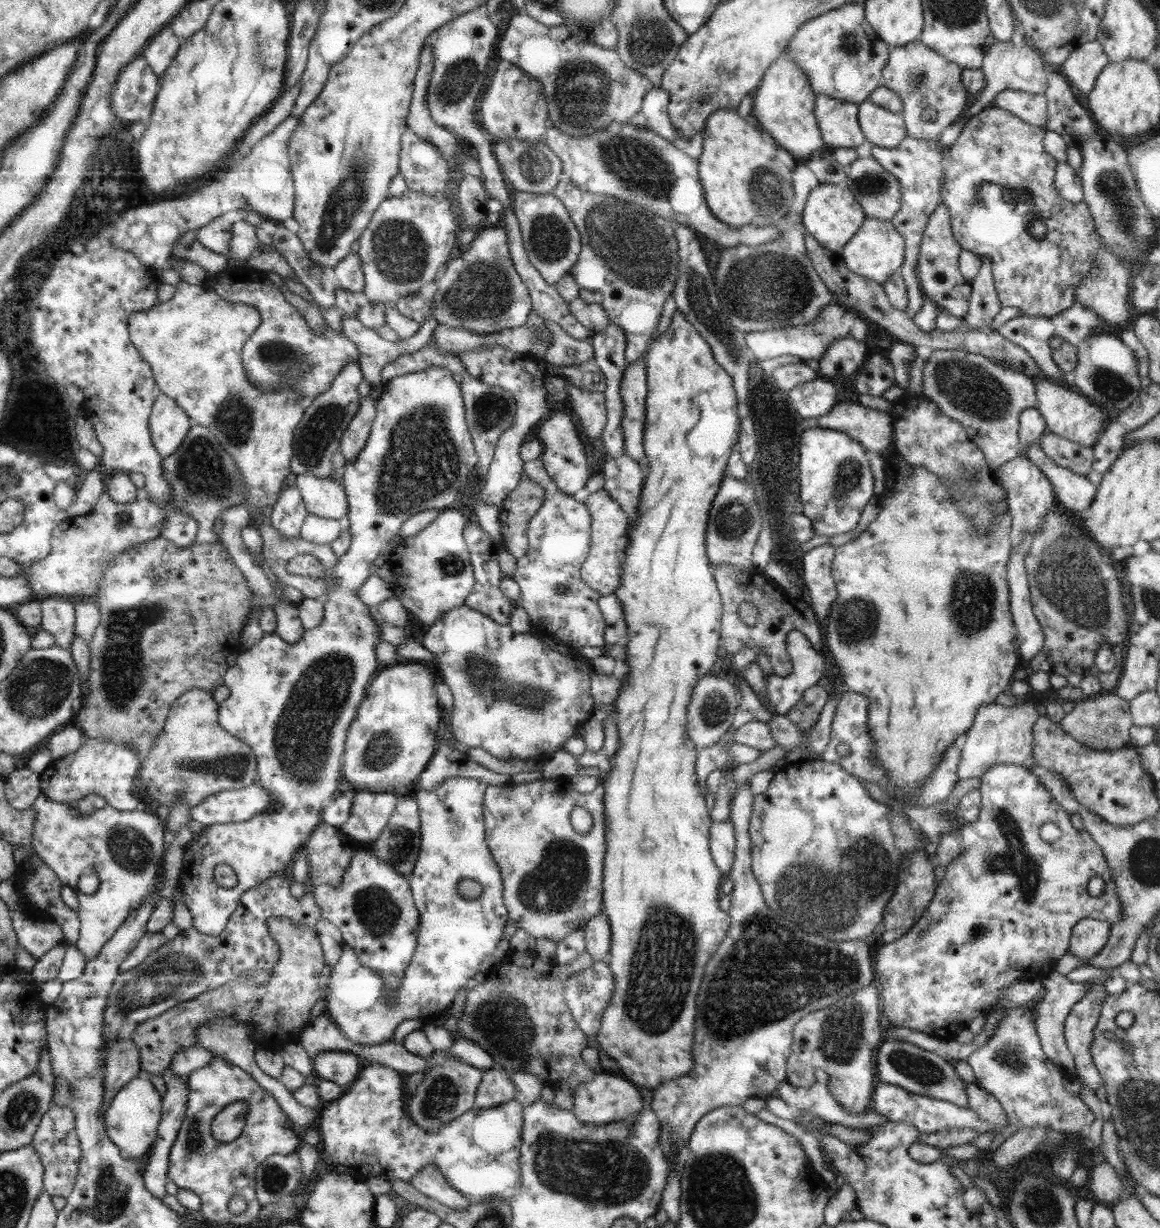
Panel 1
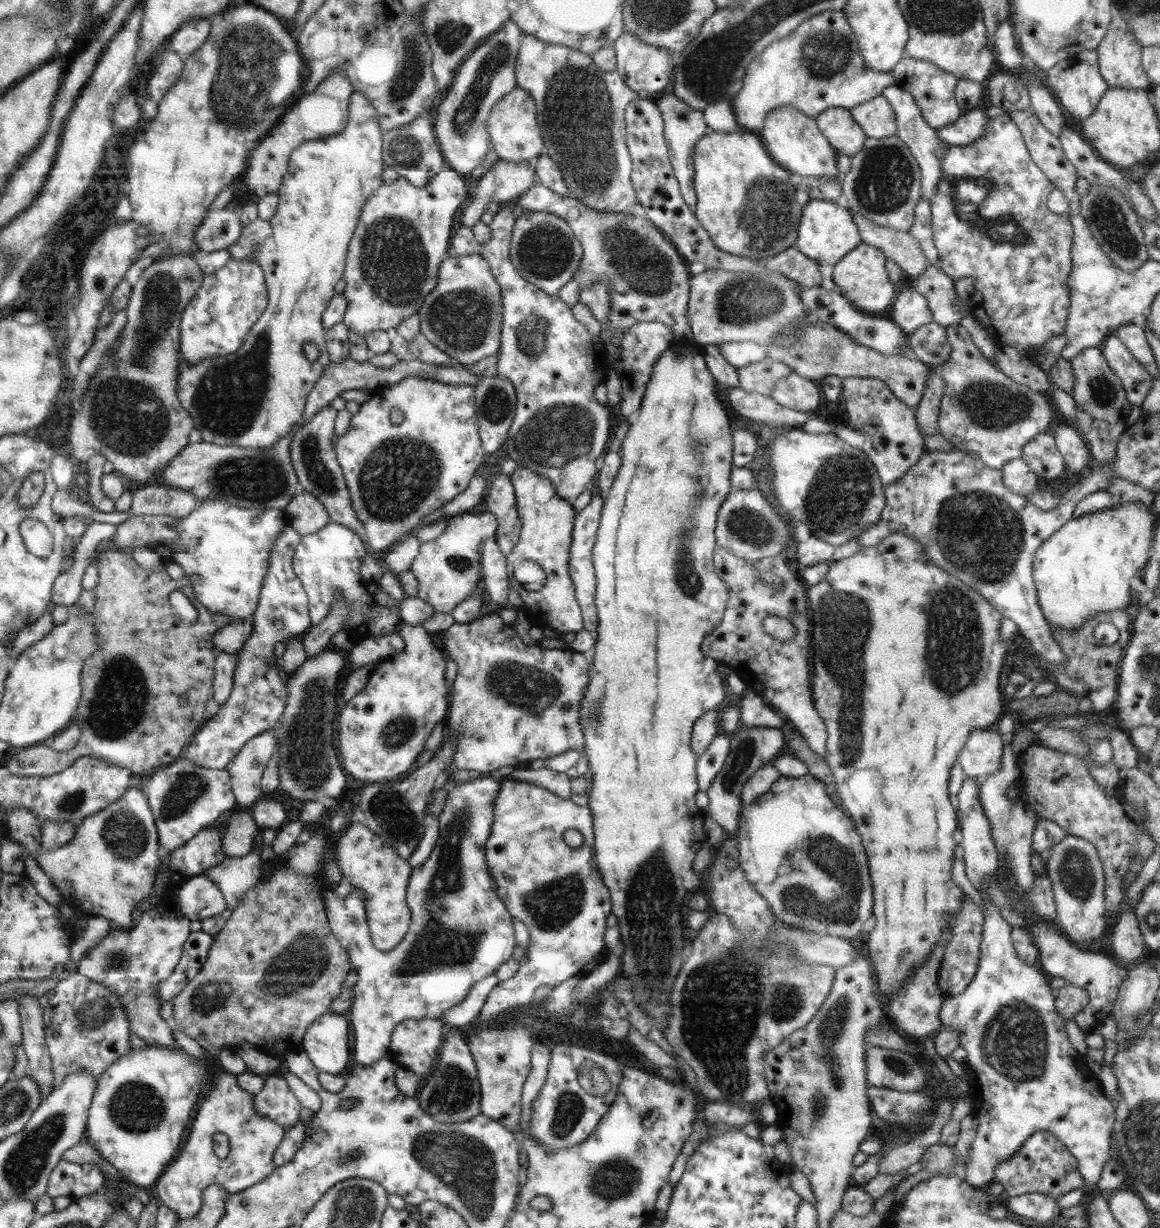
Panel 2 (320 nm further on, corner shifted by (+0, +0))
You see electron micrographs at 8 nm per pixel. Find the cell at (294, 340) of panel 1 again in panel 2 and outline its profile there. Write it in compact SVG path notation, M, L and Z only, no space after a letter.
M230 259L220 270L205 276L195 296L182 311L180 354L196 364L203 359L225 358L236 353L254 323L267 309L265 275L254 261Z

